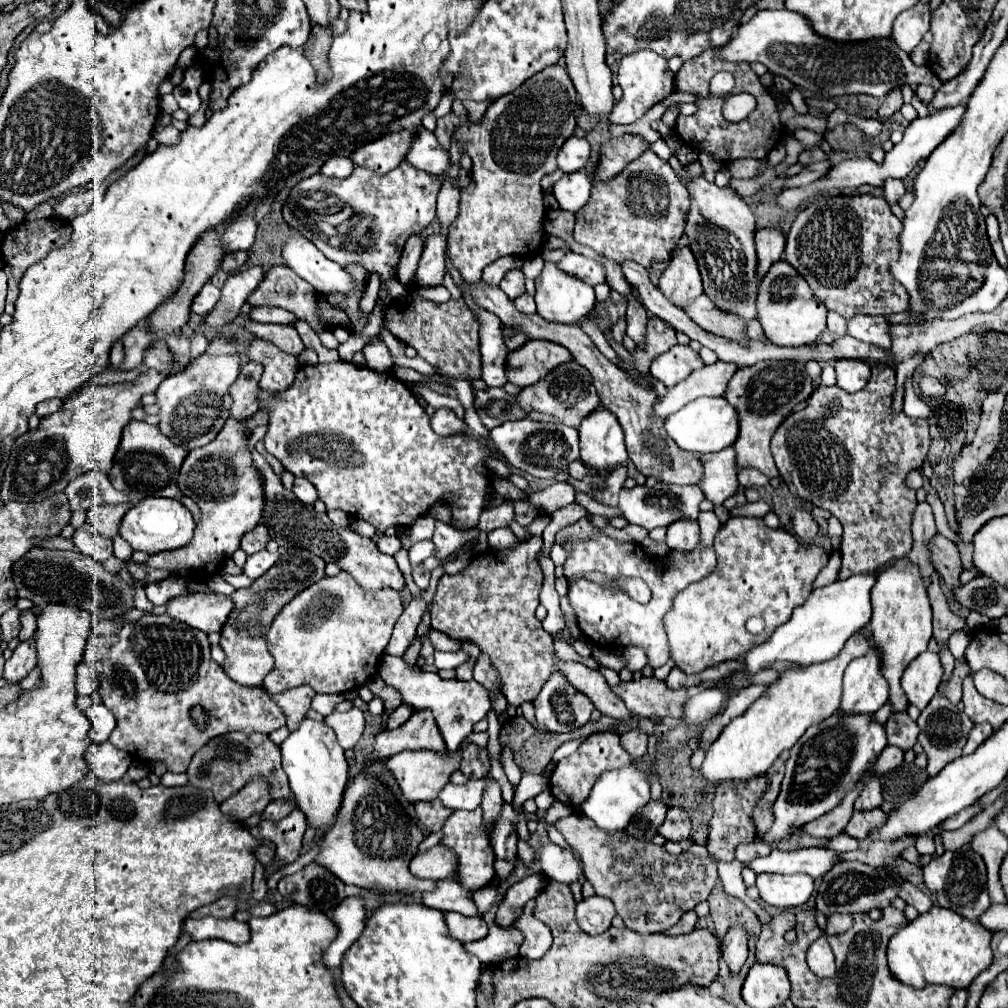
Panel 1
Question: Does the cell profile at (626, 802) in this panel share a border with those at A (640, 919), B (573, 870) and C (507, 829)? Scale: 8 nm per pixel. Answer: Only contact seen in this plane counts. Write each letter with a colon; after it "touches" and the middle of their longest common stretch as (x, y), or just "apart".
A: touches (598, 825)
B: apart
C: apart

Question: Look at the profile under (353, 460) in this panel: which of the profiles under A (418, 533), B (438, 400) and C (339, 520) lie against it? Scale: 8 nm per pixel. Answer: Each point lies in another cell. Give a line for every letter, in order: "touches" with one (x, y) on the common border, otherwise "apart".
A: touches (417, 519)
B: touches (410, 389)
C: touches (343, 511)

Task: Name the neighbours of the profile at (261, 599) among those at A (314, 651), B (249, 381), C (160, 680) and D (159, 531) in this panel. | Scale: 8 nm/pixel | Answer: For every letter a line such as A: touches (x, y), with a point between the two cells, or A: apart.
A: touches (273, 621)
B: apart
C: touches (236, 681)
D: apart

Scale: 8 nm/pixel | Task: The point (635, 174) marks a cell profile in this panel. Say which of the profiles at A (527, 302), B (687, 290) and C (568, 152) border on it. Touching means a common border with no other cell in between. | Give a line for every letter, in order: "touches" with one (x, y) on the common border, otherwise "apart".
A: apart
B: touches (671, 252)
C: apart

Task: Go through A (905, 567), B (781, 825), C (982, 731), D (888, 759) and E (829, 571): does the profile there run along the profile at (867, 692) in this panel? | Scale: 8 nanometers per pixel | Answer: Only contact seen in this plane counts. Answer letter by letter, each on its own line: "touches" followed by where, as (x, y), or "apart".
A: touches (881, 672)
B: touches (854, 714)
C: apart
D: apart
E: apart

